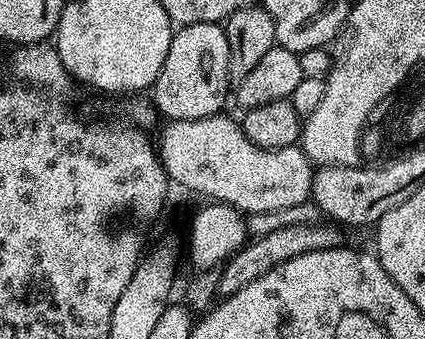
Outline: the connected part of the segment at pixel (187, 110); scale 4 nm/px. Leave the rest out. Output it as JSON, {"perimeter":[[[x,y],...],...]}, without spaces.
{"perimeter":[[[201,22],[175,29],[168,56],[152,87],[153,105],[166,120],[200,120],[219,113],[226,102],[226,82],[231,81],[226,31],[219,23]]]}

